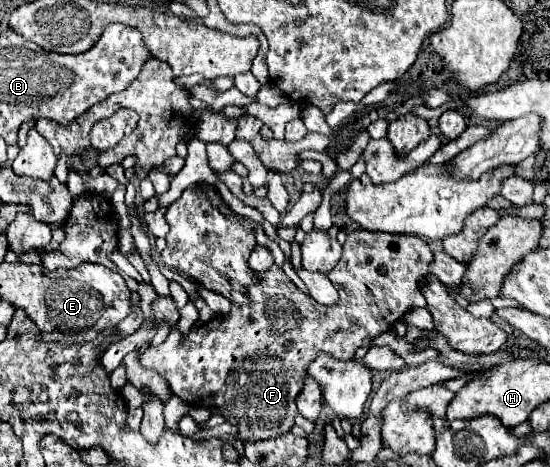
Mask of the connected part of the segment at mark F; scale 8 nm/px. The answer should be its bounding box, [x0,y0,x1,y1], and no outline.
[141,230,433,442]

